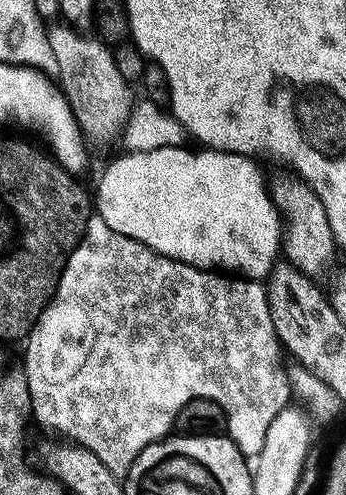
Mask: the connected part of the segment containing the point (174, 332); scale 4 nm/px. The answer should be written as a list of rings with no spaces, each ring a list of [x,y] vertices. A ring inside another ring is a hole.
[[[96,215],[89,218],[84,237],[69,256],[69,262],[59,279],[57,289],[53,292],[53,297],[39,315],[35,327],[25,338],[23,348],[23,372],[27,381],[27,391],[30,392],[32,420],[62,433],[65,436],[62,438],[91,451],[95,459],[99,459],[99,463],[103,463],[103,467],[107,467],[107,471],[114,475],[128,473],[135,459],[147,446],[170,436],[173,421],[179,415],[179,411],[195,401],[214,401],[220,407],[225,413],[225,429],[229,440],[236,445],[240,453],[246,455],[257,455],[260,452],[271,421],[291,401],[287,357],[280,339],[277,338],[275,327],[272,326],[266,286],[262,282],[198,269],[197,266],[189,265],[185,261],[176,261],[174,257],[164,257],[162,253],[156,253],[151,247],[139,243],[139,239],[131,239],[127,235],[119,235],[119,231],[111,231],[111,227],[107,227],[107,223],[103,223],[103,219]]]

